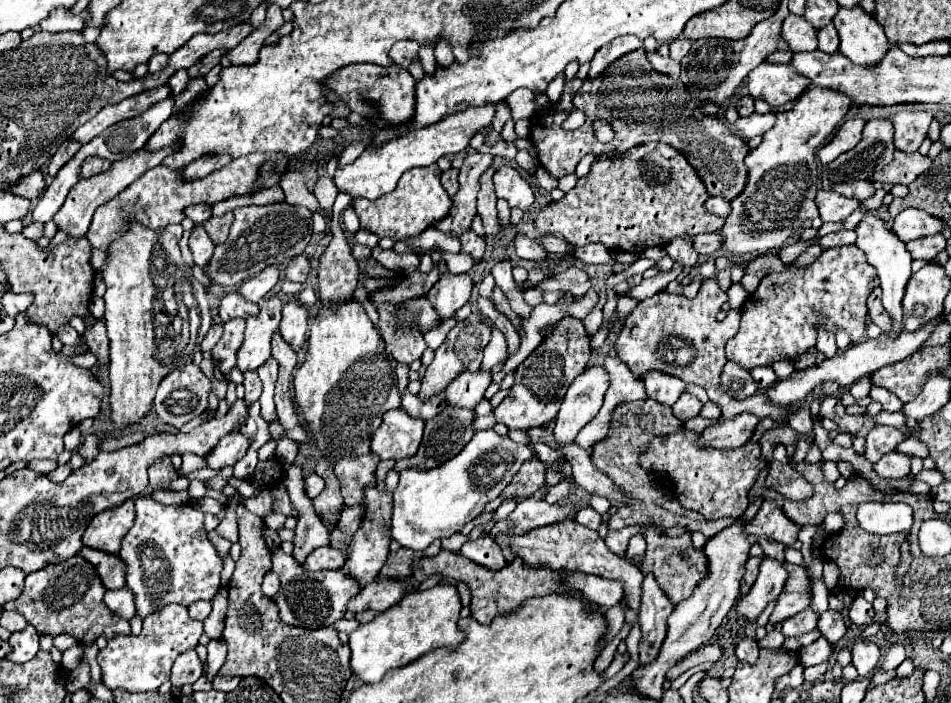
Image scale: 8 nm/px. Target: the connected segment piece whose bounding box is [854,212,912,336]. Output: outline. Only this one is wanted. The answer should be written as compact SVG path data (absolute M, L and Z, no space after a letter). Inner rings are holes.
M868 212L854 228L854 232L858 234L856 238L856 246L866 254L868 262L876 268L878 272L878 278L880 278L880 288L884 290L884 296L882 296L882 304L884 308L888 310L888 314L894 318L894 328L888 332L890 336L896 336L900 330L902 330L902 306L900 306L900 300L904 296L904 288L912 276L912 256L910 252L906 250L904 242L890 230L888 222L878 218L876 214Z

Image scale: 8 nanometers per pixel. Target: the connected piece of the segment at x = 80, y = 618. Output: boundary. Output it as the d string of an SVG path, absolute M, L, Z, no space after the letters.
M80 554L68 558L66 562L50 564L38 572L30 572L26 576L26 586L20 598L10 600L4 604L4 610L16 610L20 612L40 634L72 634L78 642L92 642L102 632L106 638L112 638L114 634L130 634L130 624L124 618L118 618L116 614L110 614L106 610L106 604L102 602L102 596L106 594L106 586L102 586L102 580L98 578L98 572L86 558Z

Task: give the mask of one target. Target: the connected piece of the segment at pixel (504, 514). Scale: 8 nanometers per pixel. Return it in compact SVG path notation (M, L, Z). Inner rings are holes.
M504 500L496 510L494 510L494 516L492 516L492 522L498 522L498 520L502 520L502 518L508 518L510 514L512 514L512 510L514 510L514 506L518 504L518 500Z

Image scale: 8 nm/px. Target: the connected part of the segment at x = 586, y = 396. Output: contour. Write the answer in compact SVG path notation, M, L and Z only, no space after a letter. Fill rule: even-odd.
M592 366L584 370L574 382L570 384L560 412L556 416L554 438L556 438L556 452L558 458L564 460L562 448L572 444L576 434L598 414L604 402L604 394L610 386L610 374L604 366Z

